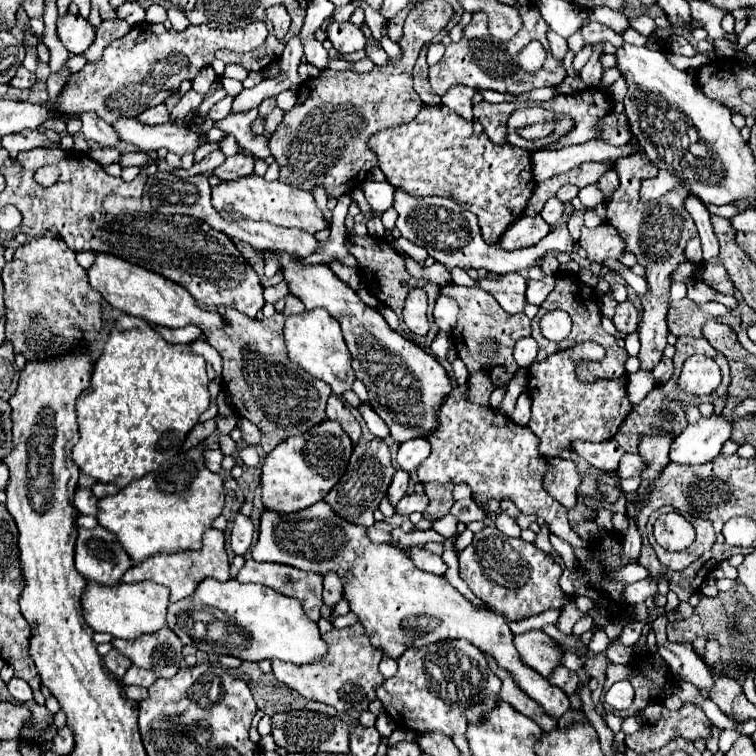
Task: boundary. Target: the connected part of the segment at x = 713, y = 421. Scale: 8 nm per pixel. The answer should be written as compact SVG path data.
M725 414L701 416L697 424L689 424L671 444L671 460L679 464L711 462L731 438L733 424Z

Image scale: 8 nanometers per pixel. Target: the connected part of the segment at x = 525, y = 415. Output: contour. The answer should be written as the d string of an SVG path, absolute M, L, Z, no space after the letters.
M523 392L517 400L517 406L515 406L515 412L511 414L511 420L519 426L527 426L529 424L529 418L531 418L531 398Z

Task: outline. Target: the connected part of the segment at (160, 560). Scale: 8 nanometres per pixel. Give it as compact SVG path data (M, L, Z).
M215 528L207 530L207 534L203 534L203 546L197 552L153 554L151 558L147 558L141 564L127 570L127 574L123 574L123 578L121 578L121 582L153 580L171 590L171 602L179 602L179 600L191 596L203 578L215 578L221 582L229 580L229 560L227 560L227 552L225 552L225 536L221 530L215 530Z

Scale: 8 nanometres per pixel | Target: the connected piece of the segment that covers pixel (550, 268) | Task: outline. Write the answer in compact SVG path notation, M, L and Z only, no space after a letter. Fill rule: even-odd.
M554 254L545 255L542 258L540 267L544 270L545 275L555 275L559 270L559 262Z

